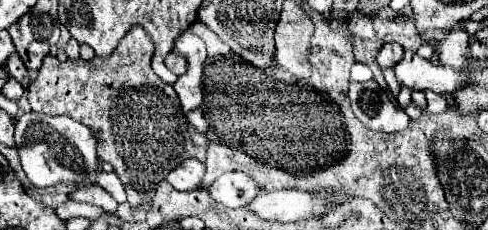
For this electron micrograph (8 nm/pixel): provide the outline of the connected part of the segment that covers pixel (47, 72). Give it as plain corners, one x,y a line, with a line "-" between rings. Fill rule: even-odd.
133,28
117,46
117,50
105,58
93,60
65,60
59,62
55,56
45,56
39,76
29,86
29,104
35,112
45,114
65,114
73,120
93,128
97,134
97,156
109,162
115,168
115,174
125,186
127,202
131,208
139,208
153,200
153,192
157,184
173,170
177,164
185,162
187,158
196,158
200,162
206,160
206,147
195,146
189,136
189,124
185,120
181,102
177,92
165,84
155,72
151,70
151,54
153,42
141,28

